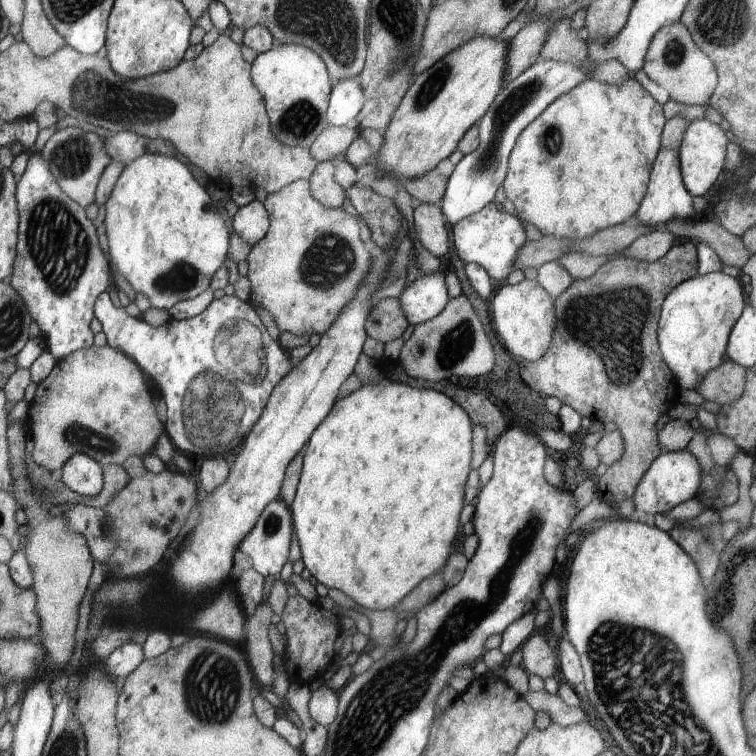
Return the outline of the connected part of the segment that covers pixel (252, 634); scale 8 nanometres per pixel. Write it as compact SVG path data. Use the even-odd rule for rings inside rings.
M268 601L260 603L254 614L248 617L246 624L247 640L242 643L250 657L250 664L254 667L258 680L264 686L272 685L275 678L272 657L274 651L268 637L273 608Z

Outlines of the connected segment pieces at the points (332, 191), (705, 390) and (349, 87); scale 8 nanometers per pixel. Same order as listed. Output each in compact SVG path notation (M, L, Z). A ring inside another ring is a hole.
M322 161L309 178L313 196L323 205L330 208L342 207L345 191L333 177L335 168L332 161Z
M732 360L723 362L720 367L707 373L697 392L706 400L716 404L734 403L745 390L747 368Z
M359 76L336 81L329 96L327 120L330 125L343 127L362 112L365 104L366 96Z

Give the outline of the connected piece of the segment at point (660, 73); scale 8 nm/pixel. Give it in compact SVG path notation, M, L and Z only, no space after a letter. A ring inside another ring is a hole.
M681 21L658 29L650 41L642 69L654 82L666 88L672 99L684 104L706 105L719 83L713 59L705 54Z

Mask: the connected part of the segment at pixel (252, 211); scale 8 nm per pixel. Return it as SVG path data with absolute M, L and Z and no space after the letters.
M257 199L239 207L238 212L232 216L233 230L251 245L260 242L268 234L271 224L266 209L265 204Z

